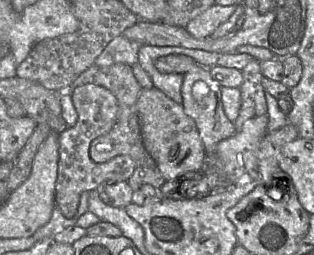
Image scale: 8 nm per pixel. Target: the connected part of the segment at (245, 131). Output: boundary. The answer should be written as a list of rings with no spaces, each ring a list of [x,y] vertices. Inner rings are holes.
[[[253,58],[242,70],[243,82],[240,86],[241,107],[234,122],[233,136],[221,140],[214,152],[206,154],[203,167],[194,172],[189,179],[181,183],[181,193],[185,199],[201,198],[210,194],[215,188],[235,186],[243,175],[250,174],[258,178],[258,150],[261,140],[267,134],[268,113],[265,91],[262,87],[260,61]]]

